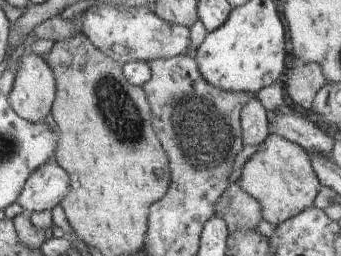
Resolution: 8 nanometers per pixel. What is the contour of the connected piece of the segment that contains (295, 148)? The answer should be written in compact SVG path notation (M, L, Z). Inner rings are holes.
M273 132L260 146L260 150L246 160L243 174L237 180L251 196L263 204L265 220L274 225L280 225L313 206L313 198L319 192L319 181L301 145Z

